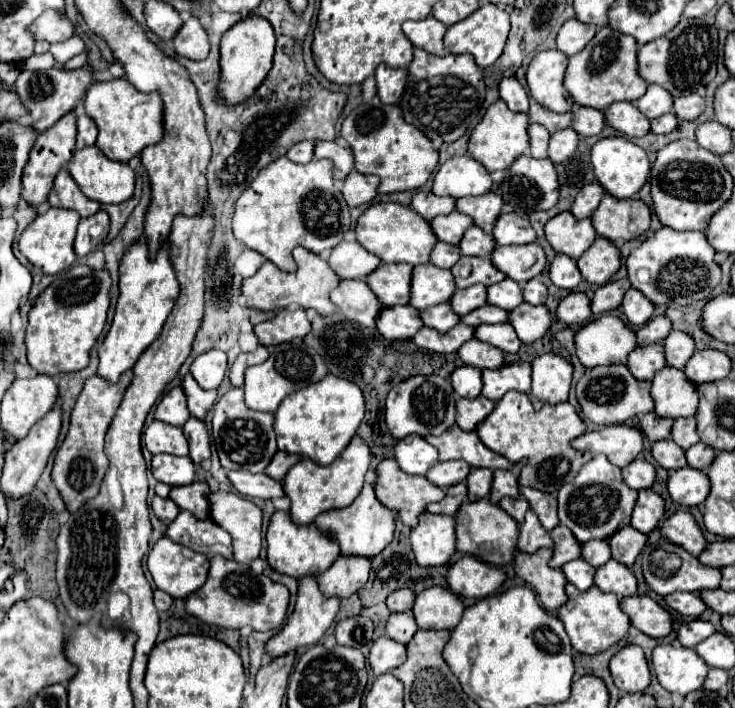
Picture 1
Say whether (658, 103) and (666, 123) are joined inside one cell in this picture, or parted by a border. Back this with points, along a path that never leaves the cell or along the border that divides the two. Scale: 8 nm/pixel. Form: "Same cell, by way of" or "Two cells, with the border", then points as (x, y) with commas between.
Two cells, with the border (650, 120), (657, 119), (658, 117), (665, 115), (666, 113), (673, 112)

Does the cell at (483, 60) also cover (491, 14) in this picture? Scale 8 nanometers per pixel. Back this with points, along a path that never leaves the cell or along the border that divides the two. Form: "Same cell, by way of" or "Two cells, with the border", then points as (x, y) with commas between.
Same cell, by way of (485, 61), (491, 55)

